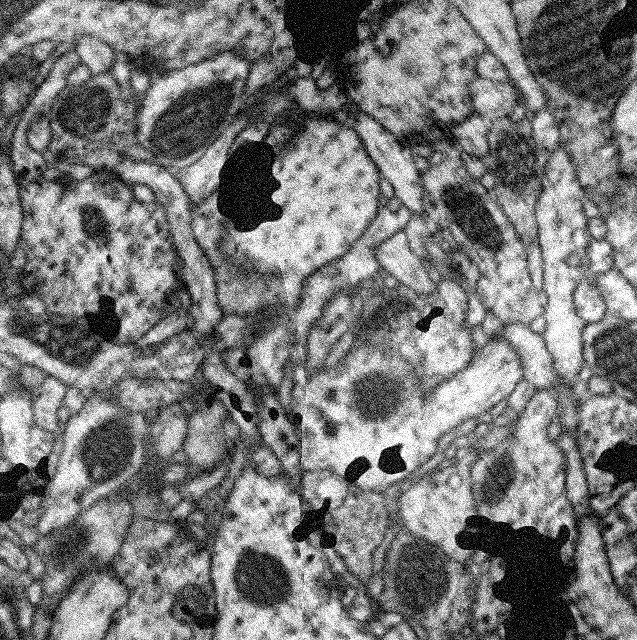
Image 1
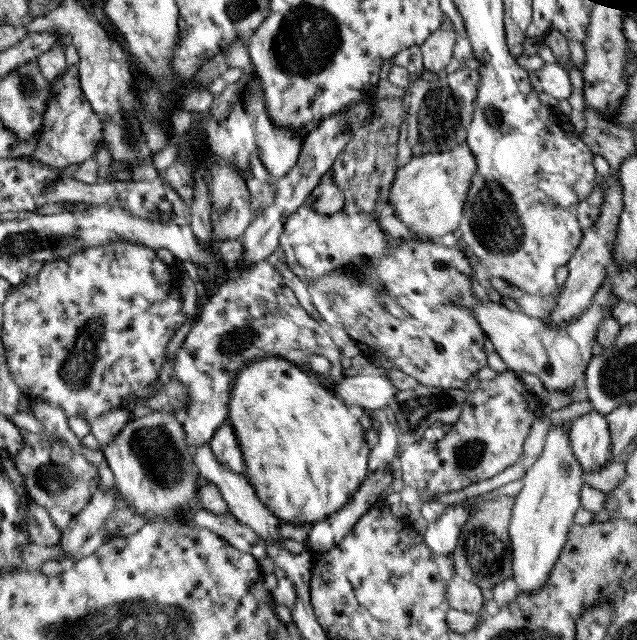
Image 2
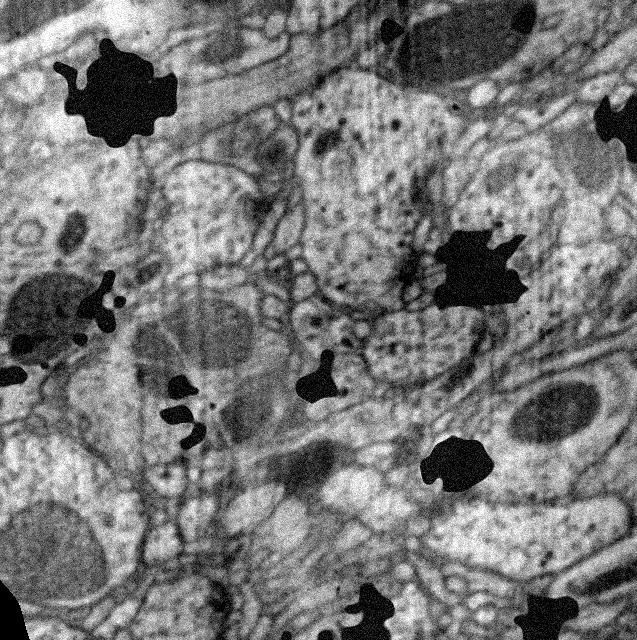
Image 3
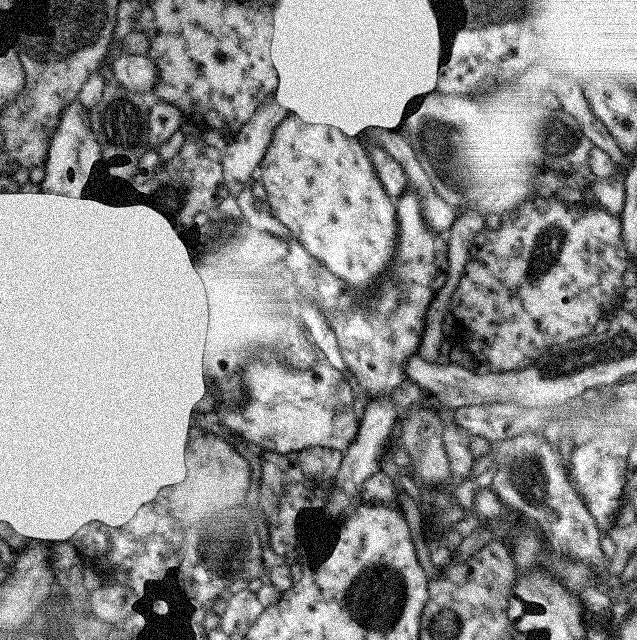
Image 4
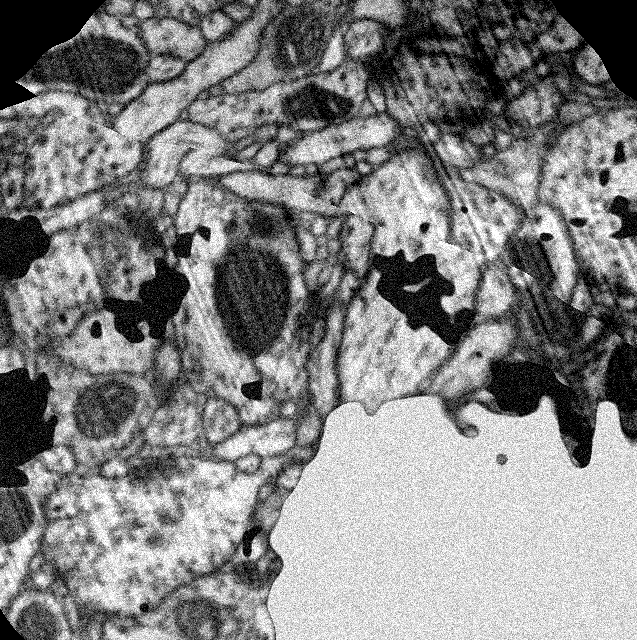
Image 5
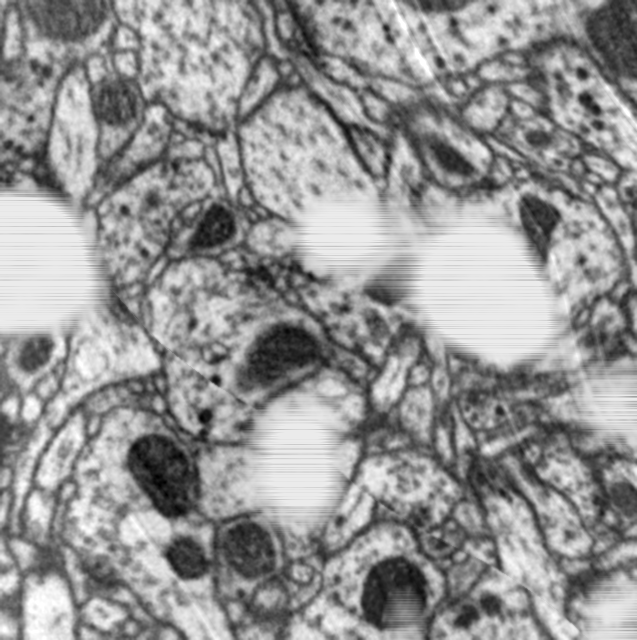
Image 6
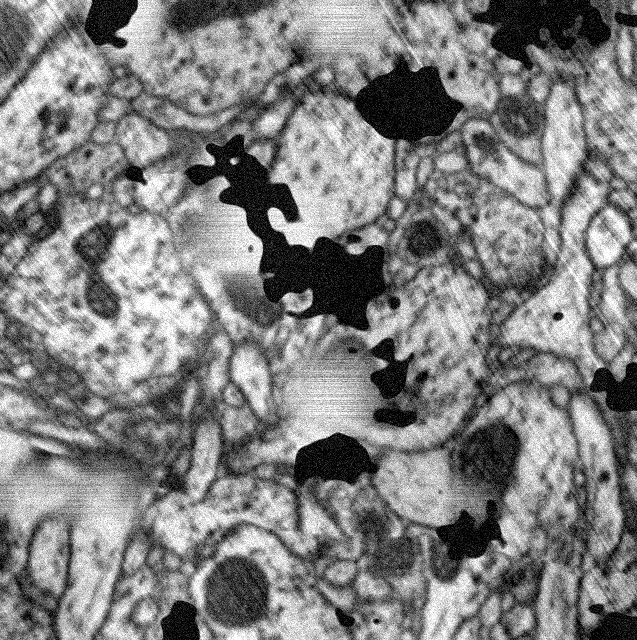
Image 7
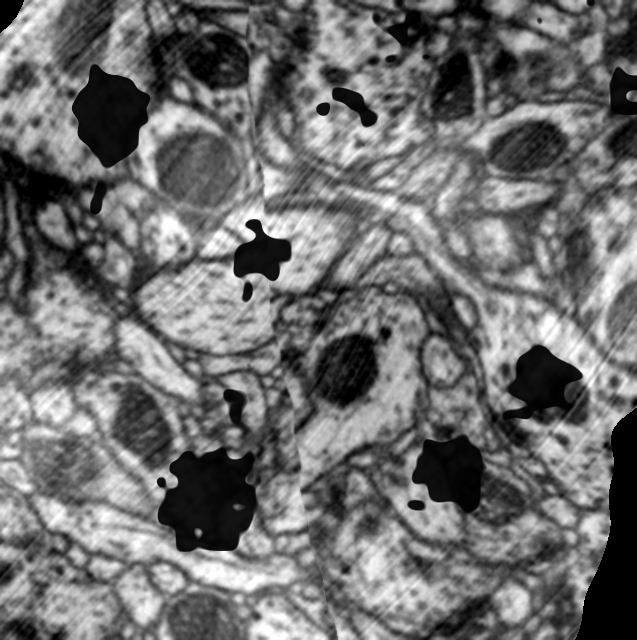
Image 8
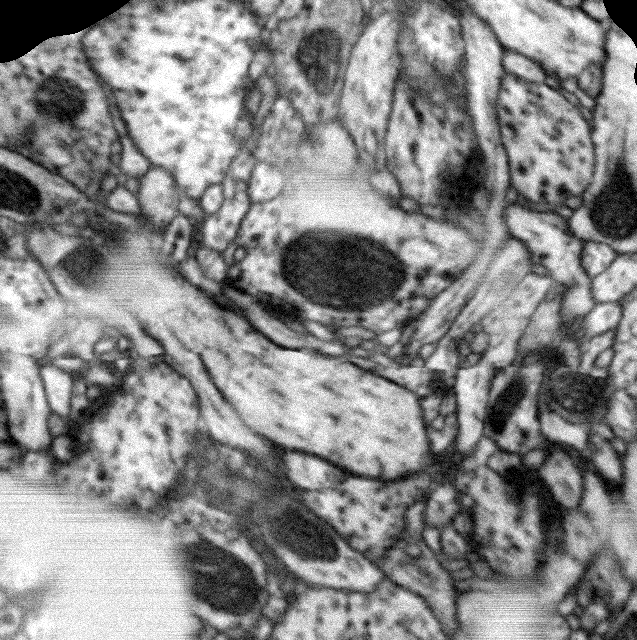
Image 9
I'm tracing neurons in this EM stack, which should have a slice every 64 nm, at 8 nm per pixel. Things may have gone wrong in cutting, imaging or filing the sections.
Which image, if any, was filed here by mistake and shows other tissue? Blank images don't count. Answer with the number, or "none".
3

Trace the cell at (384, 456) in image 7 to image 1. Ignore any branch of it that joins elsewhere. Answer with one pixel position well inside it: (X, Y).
(438, 510)

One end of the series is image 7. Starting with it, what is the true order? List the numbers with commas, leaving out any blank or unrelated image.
7, 6, 2, 4, 1, 8, 5, 9

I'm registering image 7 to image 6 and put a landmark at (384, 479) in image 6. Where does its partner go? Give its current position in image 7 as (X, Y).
(264, 506)

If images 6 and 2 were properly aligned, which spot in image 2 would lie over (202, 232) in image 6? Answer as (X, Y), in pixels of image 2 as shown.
(422, 409)

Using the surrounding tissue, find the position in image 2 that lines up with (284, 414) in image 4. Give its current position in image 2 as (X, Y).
(355, 248)

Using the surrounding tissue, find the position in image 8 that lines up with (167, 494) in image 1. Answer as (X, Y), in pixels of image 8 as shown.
(554, 213)

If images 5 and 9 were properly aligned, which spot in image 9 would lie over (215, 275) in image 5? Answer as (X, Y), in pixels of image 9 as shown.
(374, 250)

